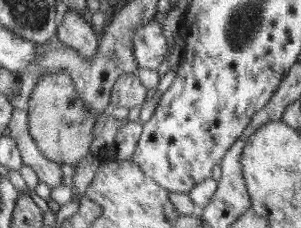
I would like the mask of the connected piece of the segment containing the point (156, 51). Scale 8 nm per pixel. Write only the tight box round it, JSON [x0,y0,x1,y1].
[132,18,169,70]

